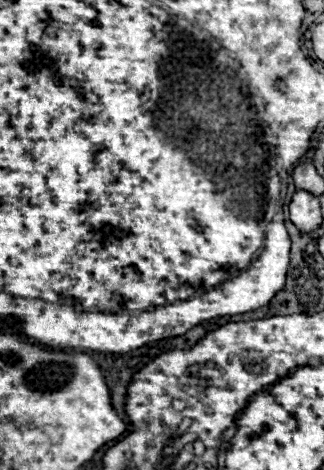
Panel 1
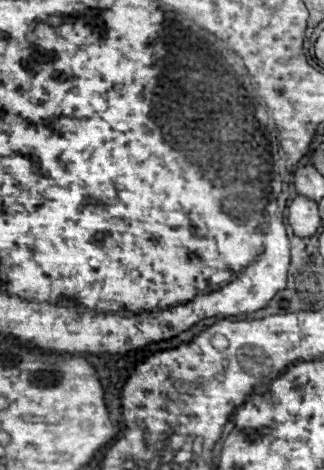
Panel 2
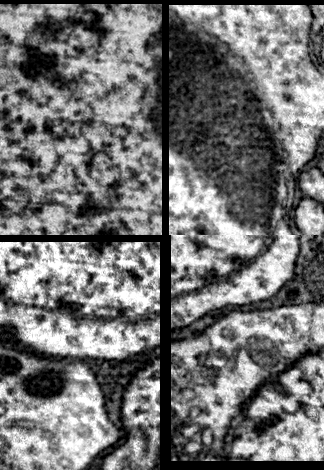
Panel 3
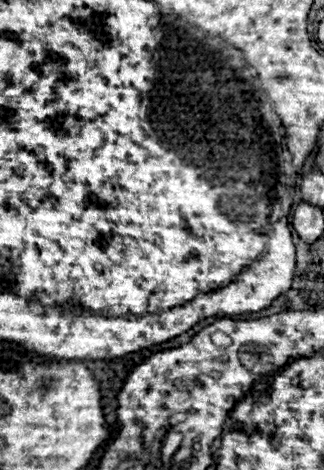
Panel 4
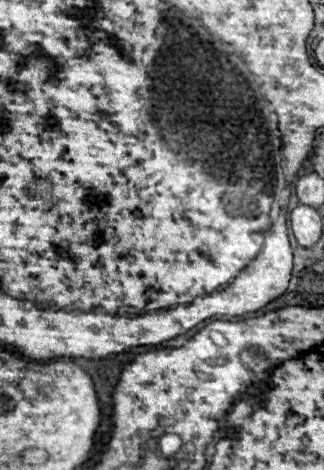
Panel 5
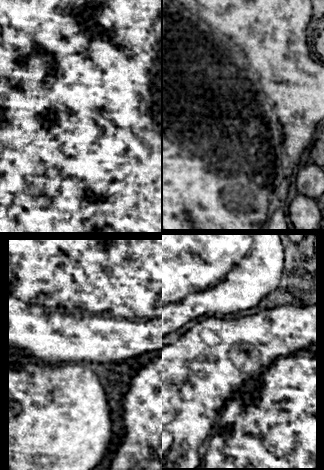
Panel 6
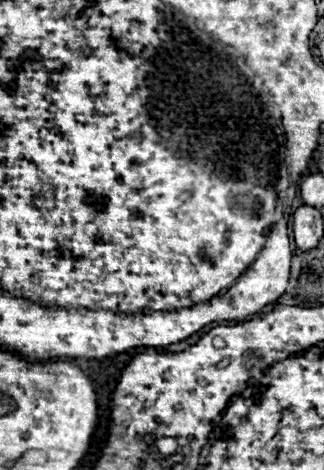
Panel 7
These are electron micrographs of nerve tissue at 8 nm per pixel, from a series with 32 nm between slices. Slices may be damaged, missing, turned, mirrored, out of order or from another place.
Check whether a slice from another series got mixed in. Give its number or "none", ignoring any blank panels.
none

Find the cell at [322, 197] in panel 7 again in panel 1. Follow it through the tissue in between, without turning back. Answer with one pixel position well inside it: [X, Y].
[306, 176]

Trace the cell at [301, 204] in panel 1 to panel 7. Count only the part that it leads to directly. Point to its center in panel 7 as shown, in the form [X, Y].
[308, 231]

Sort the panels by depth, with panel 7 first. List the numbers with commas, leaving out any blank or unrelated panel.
7, 5, 6, 4, 2, 3, 1

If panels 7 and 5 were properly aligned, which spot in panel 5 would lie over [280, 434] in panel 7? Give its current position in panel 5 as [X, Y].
[283, 436]

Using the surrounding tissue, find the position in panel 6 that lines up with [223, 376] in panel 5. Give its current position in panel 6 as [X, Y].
[214, 374]

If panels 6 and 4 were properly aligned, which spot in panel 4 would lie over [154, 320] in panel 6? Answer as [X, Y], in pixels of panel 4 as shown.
[148, 317]

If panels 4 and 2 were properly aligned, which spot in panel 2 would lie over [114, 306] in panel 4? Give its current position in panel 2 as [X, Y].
[109, 302]

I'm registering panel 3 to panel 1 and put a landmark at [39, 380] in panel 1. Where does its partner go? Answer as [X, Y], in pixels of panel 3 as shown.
[37, 386]

